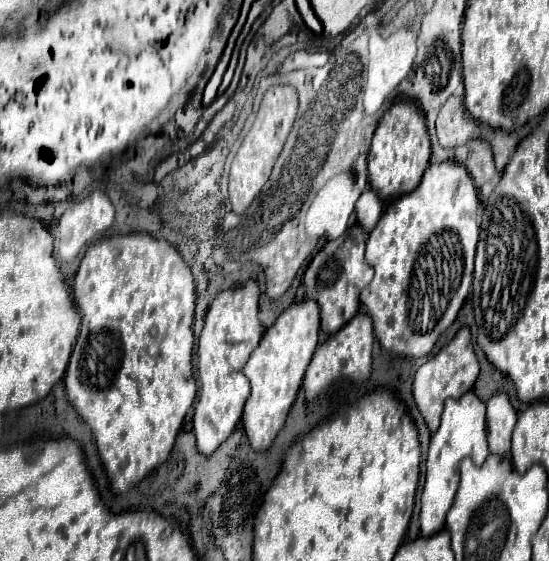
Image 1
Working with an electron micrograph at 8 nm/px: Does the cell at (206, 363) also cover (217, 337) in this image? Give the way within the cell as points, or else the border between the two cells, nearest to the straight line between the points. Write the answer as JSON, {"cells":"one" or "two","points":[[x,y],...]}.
{"cells":"one","points":[[205,358]]}

